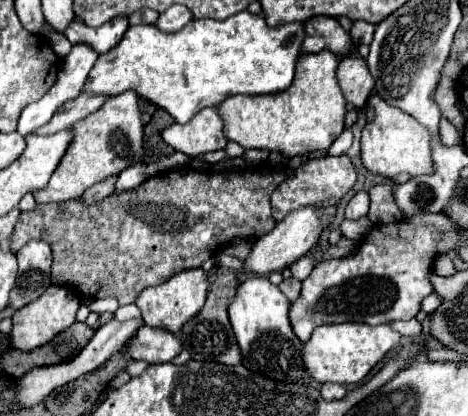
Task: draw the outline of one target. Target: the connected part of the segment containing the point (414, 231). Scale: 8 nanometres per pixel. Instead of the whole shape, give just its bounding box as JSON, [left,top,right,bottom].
[290,222,438,342]

